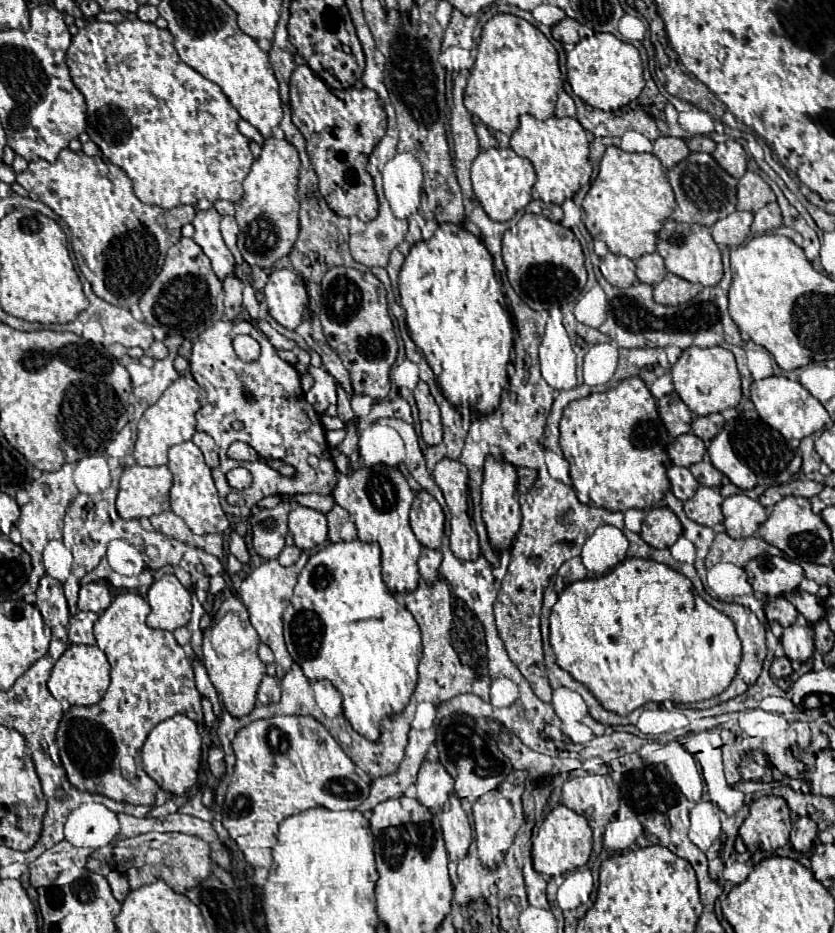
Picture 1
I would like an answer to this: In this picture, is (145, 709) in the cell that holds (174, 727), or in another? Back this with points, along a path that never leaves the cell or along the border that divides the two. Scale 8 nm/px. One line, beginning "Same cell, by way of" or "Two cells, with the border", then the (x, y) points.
Two cells, with the border (160, 789), (155, 780), (145, 772), (140, 757), (143, 744), (149, 732), (159, 722), (168, 720), (175, 716), (175, 714), (184, 714), (199, 725)

